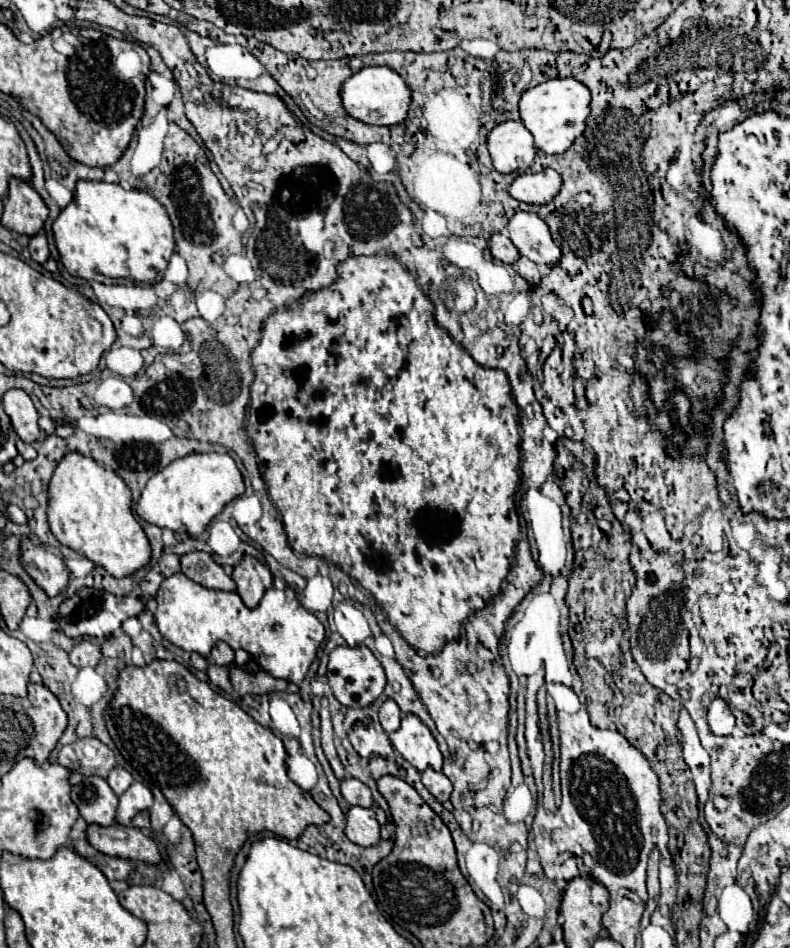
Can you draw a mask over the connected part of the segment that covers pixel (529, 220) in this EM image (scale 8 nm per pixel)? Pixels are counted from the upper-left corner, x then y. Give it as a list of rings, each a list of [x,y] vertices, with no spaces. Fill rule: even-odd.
[[[518,211],[508,219],[506,229],[510,241],[518,247],[520,255],[526,255],[538,265],[550,267],[558,263],[560,249],[552,241],[546,223],[538,215]]]

